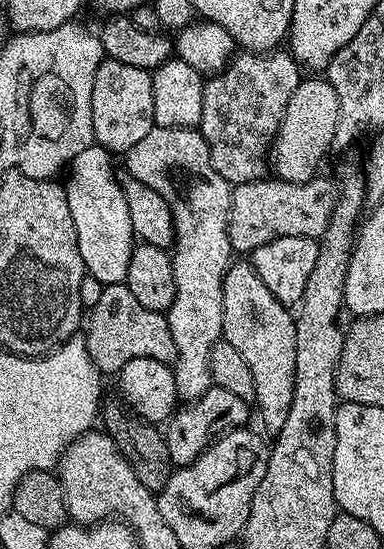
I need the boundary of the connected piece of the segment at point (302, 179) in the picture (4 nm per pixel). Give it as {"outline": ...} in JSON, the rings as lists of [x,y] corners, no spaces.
{"outline":[[[325,77],[310,78],[314,79],[303,78],[296,93],[292,93],[270,145],[268,159],[273,174],[284,183],[307,183],[315,178],[317,171],[314,170],[332,151],[336,125],[340,121],[340,101],[336,97],[336,89],[332,89]]]}

